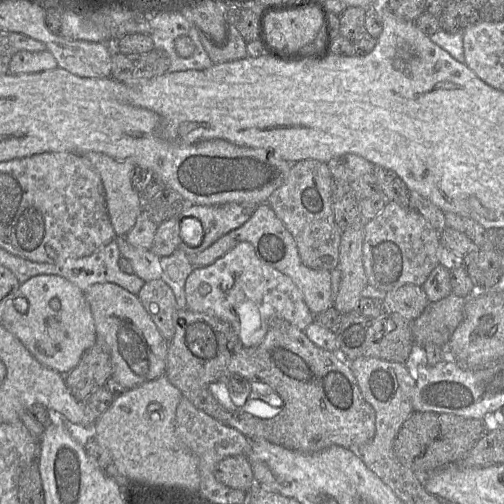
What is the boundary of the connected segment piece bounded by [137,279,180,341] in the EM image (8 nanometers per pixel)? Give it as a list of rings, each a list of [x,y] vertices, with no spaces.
[[[162,279],[144,283],[137,295],[161,335],[170,341],[174,335],[174,318],[180,309],[172,289]]]

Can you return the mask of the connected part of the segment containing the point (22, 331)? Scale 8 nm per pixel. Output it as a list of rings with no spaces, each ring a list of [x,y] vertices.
[[[37,275],[22,283],[13,298],[6,302],[1,323],[40,364],[62,375],[75,368],[84,352],[96,343],[95,322],[84,292],[58,275]]]

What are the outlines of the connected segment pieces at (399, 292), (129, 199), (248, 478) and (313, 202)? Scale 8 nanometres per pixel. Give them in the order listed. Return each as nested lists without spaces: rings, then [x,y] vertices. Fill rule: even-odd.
[[[406,284],[386,293],[384,300],[388,310],[413,321],[418,318],[429,304],[421,286]]]
[[[100,152],[81,154],[101,177],[107,210],[117,236],[125,236],[135,225],[144,206],[140,193],[132,185],[133,161],[117,160]]]
[[[243,455],[221,460],[216,466],[214,475],[218,482],[236,490],[247,492],[255,485],[251,465],[248,458]]]
[[[302,160],[291,165],[285,181],[267,201],[293,236],[302,263],[311,269],[332,271],[339,263],[341,231],[332,210],[333,180],[327,163]]]

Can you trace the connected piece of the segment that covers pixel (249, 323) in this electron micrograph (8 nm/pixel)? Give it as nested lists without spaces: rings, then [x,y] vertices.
[[[240,242],[208,266],[195,267],[186,279],[185,295],[189,310],[211,314],[228,322],[245,347],[255,347],[262,342],[271,317],[283,318],[302,331],[314,322],[315,317],[294,282],[287,275],[261,261],[249,242]]]

